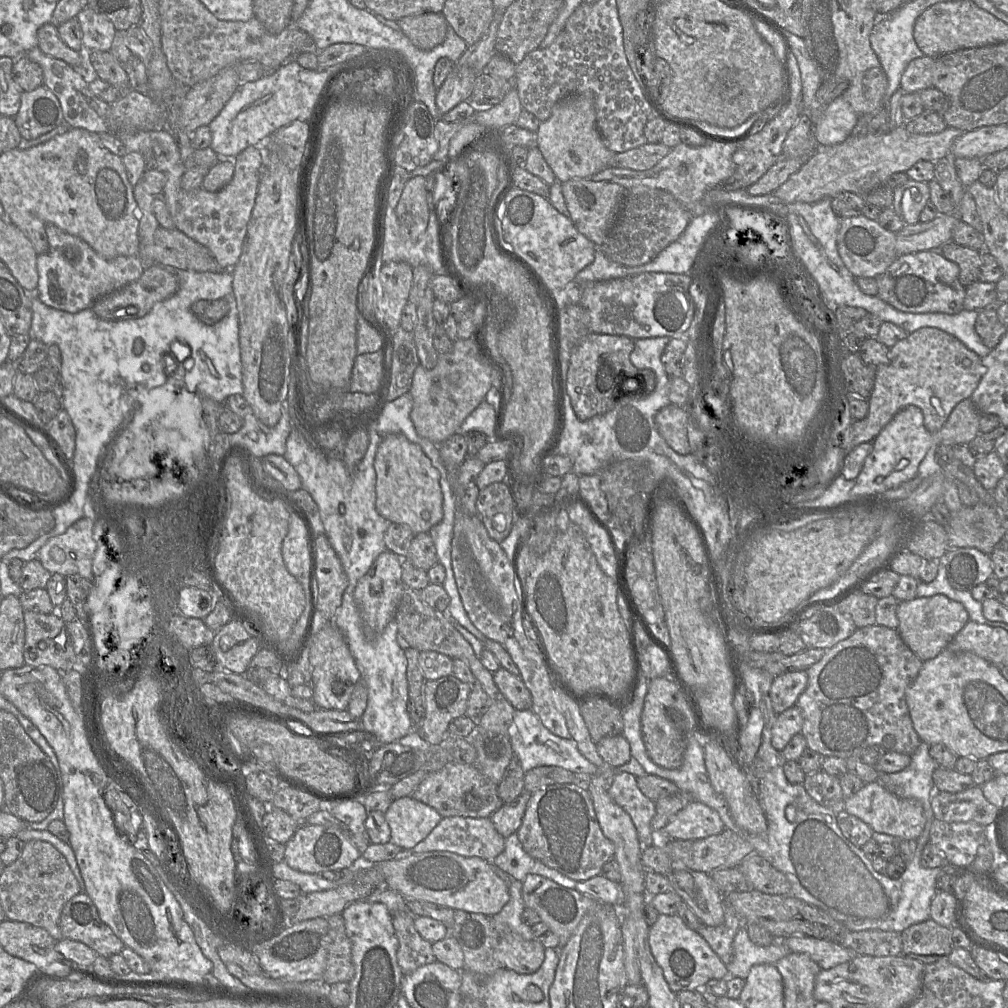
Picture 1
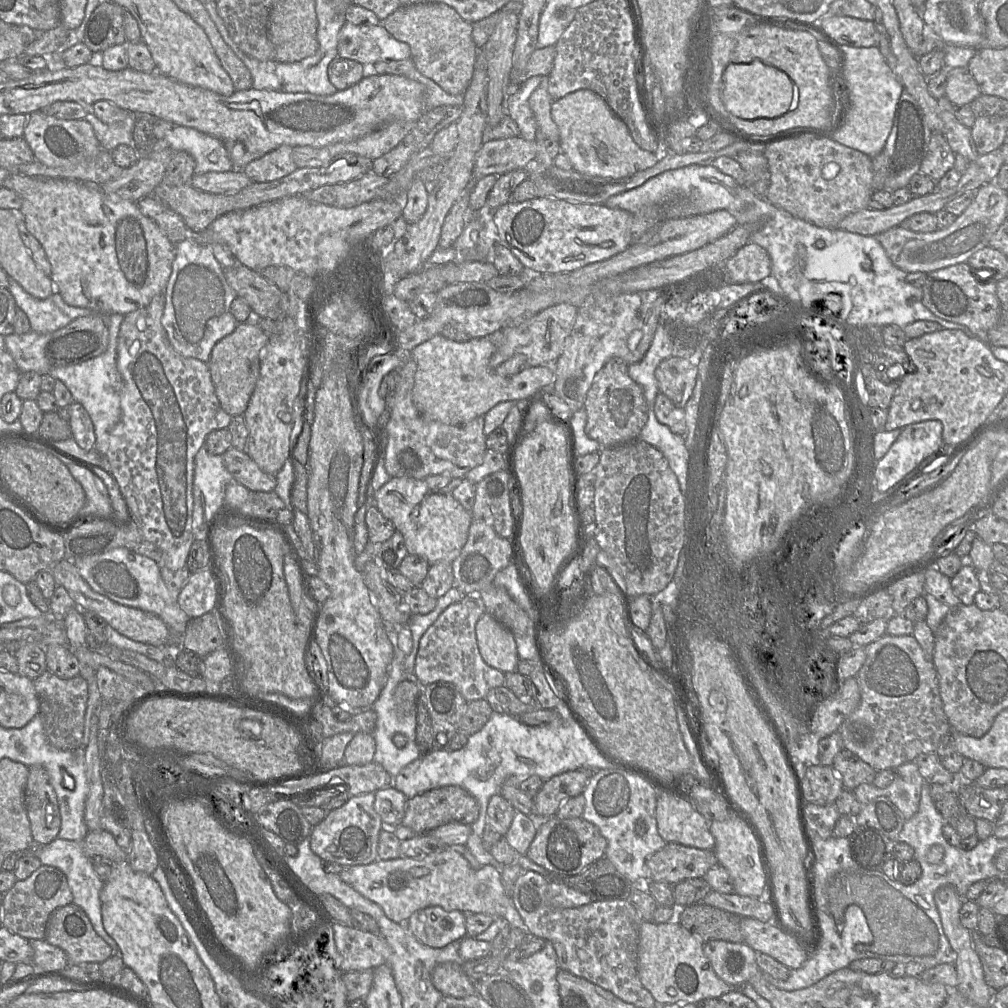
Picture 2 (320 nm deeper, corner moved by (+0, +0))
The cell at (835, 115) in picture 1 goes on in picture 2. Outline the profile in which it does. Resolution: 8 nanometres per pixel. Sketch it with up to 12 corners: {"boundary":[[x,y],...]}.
{"boundary":[[840,47],[849,112],[832,140],[874,158],[904,87],[878,47]]}

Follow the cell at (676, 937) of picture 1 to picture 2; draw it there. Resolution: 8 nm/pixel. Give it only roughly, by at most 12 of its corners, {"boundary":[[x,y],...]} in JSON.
{"boundary":[[675,920],[642,922],[638,977],[658,1006],[735,989],[701,938]]}

